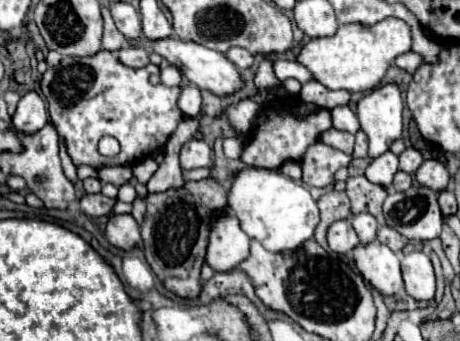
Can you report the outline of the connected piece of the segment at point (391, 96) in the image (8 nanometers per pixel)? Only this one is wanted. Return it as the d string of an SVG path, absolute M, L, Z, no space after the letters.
M385 85L373 89L357 103L357 117L359 123L365 127L377 127L377 137L371 139L369 157L379 157L381 153L389 151L391 143L401 139L403 135L403 99L395 85Z

